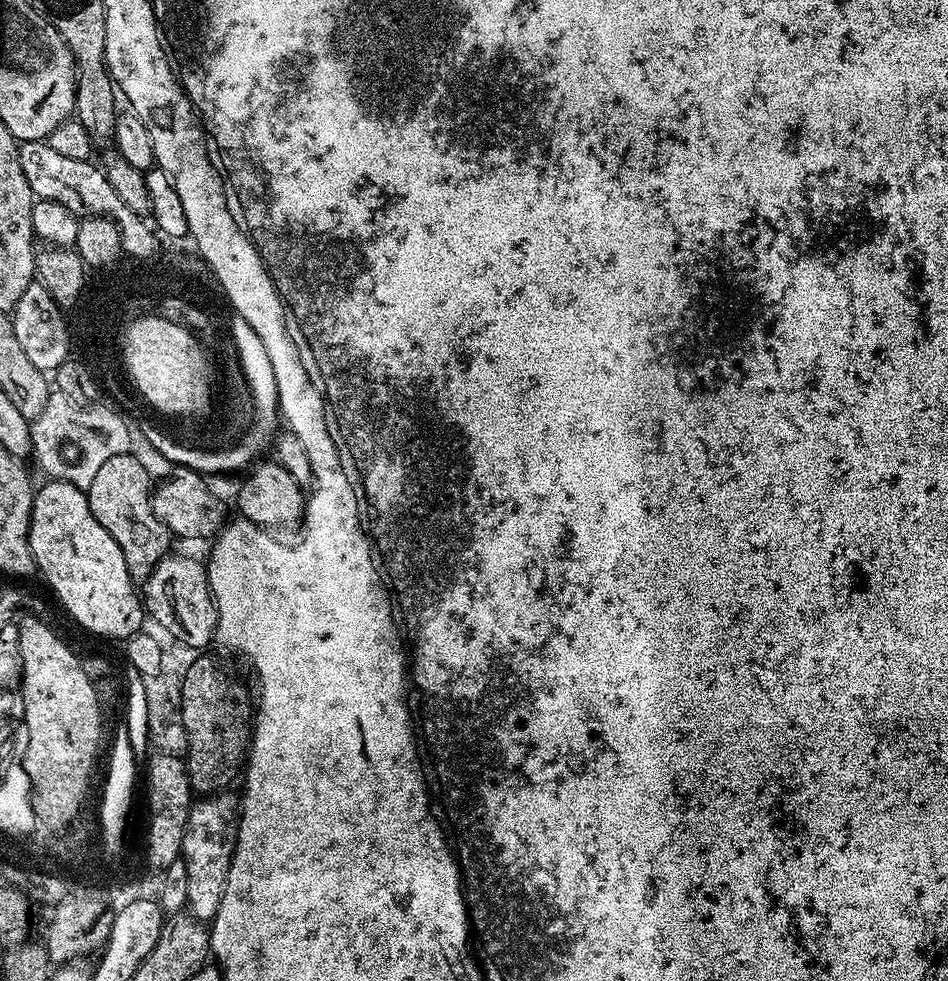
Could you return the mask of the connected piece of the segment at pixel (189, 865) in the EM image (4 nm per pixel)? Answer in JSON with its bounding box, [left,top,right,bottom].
[180,790,238,922]

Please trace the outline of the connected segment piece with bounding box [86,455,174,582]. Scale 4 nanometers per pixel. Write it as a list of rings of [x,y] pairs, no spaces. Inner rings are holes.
[[[130,455],[109,458],[98,469],[98,474],[94,474],[94,482],[90,482],[86,491],[94,518],[98,518],[110,538],[118,542],[133,581],[147,581],[157,562],[169,555],[168,543],[173,543],[174,537],[154,514],[150,499],[150,479],[146,471],[142,470],[141,463]]]

